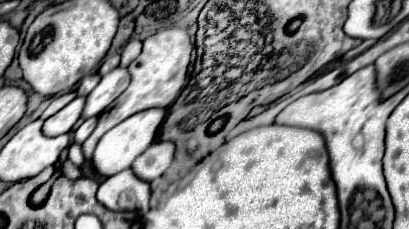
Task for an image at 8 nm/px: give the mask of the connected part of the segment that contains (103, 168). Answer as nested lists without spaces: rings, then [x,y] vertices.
[[[148,109],[146,113],[136,113],[134,117],[128,117],[126,121],[118,123],[114,129],[110,129],[100,139],[100,143],[96,145],[96,151],[94,151],[92,165],[96,167],[96,171],[102,177],[112,177],[112,175],[116,175],[116,173],[120,173],[124,169],[130,169],[134,159],[138,155],[142,155],[156,141],[156,133],[158,133],[164,117],[166,117],[164,109]]]

